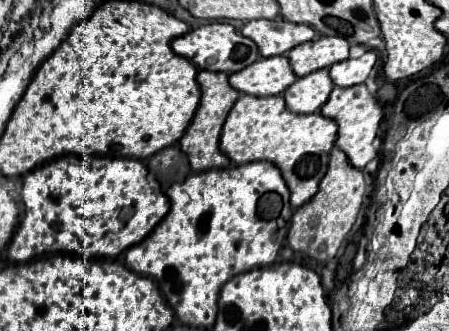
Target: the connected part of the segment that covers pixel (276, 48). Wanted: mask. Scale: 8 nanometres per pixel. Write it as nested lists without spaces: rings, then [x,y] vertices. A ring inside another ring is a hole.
[[[252,20],[242,28],[242,34],[252,38],[262,56],[280,56],[294,46],[310,42],[316,32],[306,24],[294,24],[288,20]]]

